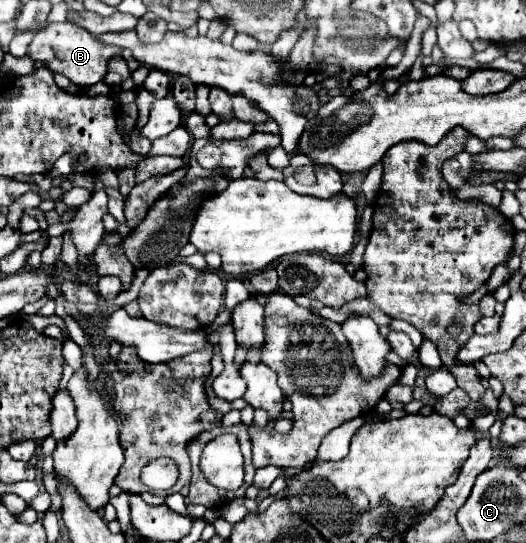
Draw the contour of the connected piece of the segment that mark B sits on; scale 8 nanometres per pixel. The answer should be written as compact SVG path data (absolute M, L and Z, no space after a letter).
M52 22L52 24L48 24L44 30L40 30L34 36L34 40L28 46L28 56L34 62L40 62L42 66L50 68L52 72L64 74L76 86L92 86L92 84L100 82L106 76L106 70L108 70L106 64L116 54L120 54L120 48L104 46L100 40L96 40L96 36L78 28L72 22Z

